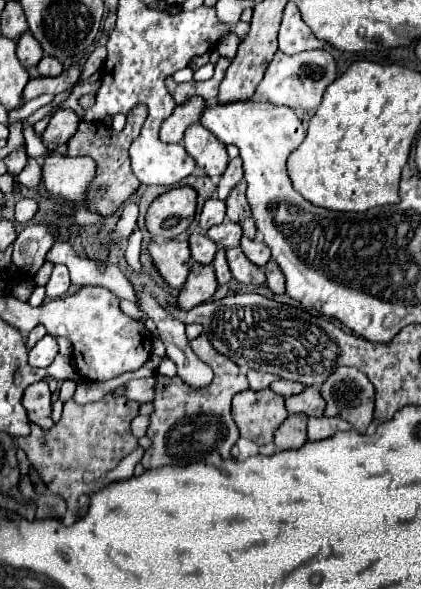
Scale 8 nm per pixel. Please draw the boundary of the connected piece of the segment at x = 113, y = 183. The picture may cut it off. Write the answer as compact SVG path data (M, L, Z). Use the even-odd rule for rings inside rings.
M139 104L139 106L135 106L135 110L131 110L131 114L127 114L127 124L121 132L115 132L105 122L81 122L75 136L67 142L67 146L69 146L67 156L89 156L97 162L95 178L93 178L93 182L87 188L87 194L85 194L87 196L85 208L89 212L95 212L95 214L107 218L107 216L115 214L121 208L121 204L131 194L135 194L139 190L141 182L135 178L135 174L131 170L129 146L139 136L145 118L147 118L147 106Z

